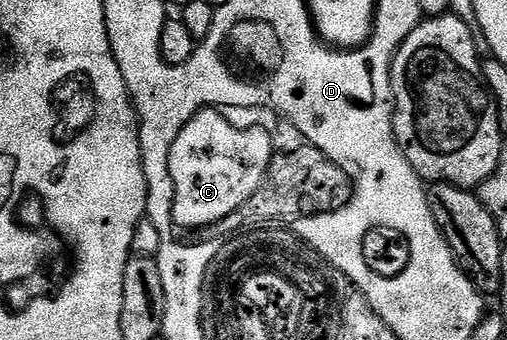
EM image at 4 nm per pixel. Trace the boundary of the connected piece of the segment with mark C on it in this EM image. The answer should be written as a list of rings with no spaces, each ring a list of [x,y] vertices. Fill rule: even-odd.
[[[215,108],[200,110],[181,128],[177,140],[173,140],[173,148],[169,152],[169,173],[173,176],[175,203],[171,209],[171,218],[176,227],[184,226],[187,230],[199,230],[202,226],[215,226],[246,207],[247,201],[261,188],[263,179],[267,177],[267,169],[271,166],[277,147],[263,130],[242,130],[234,126],[227,118],[222,118]]]

